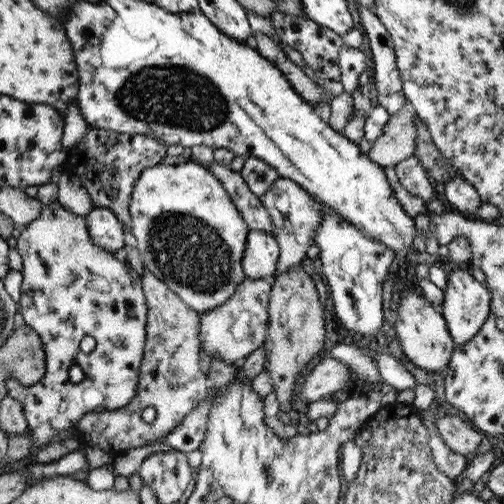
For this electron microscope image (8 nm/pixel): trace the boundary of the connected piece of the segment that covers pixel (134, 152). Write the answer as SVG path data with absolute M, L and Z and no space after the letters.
M89 125L85 128L85 133L81 143L67 150L66 158L62 161L60 168L62 171L69 172L69 175L79 174L81 183L91 197L92 207L111 210L116 220L121 222L121 225L125 225L129 232L131 226L128 200L136 178L144 168L161 162L160 160L166 156L166 148L144 135L123 136Z

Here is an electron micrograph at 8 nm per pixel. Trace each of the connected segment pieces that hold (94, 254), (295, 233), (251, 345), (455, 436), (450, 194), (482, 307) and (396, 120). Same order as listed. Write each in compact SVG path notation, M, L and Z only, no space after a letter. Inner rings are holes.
M57 200L43 205L35 221L20 229L16 248L22 260L22 281L17 302L19 314L23 325L30 326L43 344L45 370L37 384L23 388L21 396L20 384L5 386L9 386L6 388L6 396L13 398L23 408L23 416L33 442L29 453L35 455L37 450L41 450L49 442L58 440L61 434L74 432L75 424L83 415L117 410L131 402L131 398L135 396L139 364L143 357L147 307L139 275L131 269L131 265L125 259L118 260L115 253L95 245L87 233L86 220L66 210ZM83 336L91 336L95 341L93 351L88 354L83 354L79 349ZM70 366L79 366L82 370L83 378L77 383L68 378Z
M277 177L271 186L259 196L267 214L269 214L273 228L268 233L279 248L275 274L283 274L295 266L299 266L305 257L307 248L313 244L315 231L319 227L320 215L314 198L303 187L289 180L289 178Z
M245 277L223 304L205 311L199 317L199 346L207 360L218 359L229 366L244 361L251 352L263 346L269 316L267 309L270 290L270 279Z
M445 415L435 423L438 436L455 454L466 458L477 454L482 436L459 417Z
M458 174L449 177L441 185L447 204L459 213L467 212L472 217L475 210L481 205L481 198L477 196L475 189Z
M447 267L447 285L443 288L443 302L441 303L441 316L447 327L451 340L455 345L467 342L475 336L479 327L489 314L490 296L487 289L473 279L471 273Z
M399 110L396 114L388 116L387 125L383 126L383 135L379 136L375 143L371 143L371 150L369 150L368 158L381 168L393 166L403 159L414 155L414 139L417 133L417 128L413 125L412 118L409 112Z

